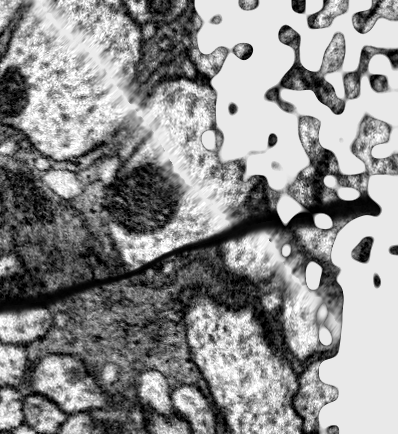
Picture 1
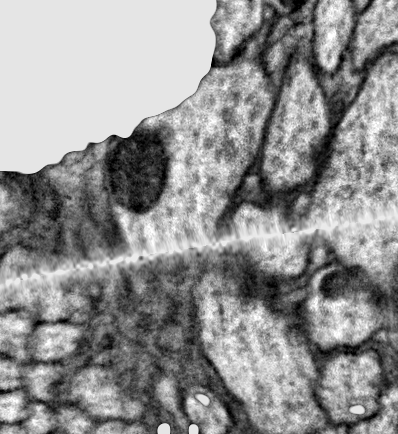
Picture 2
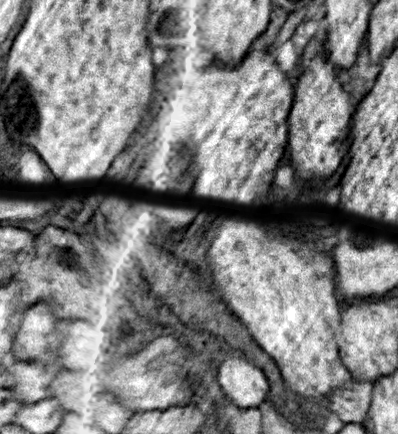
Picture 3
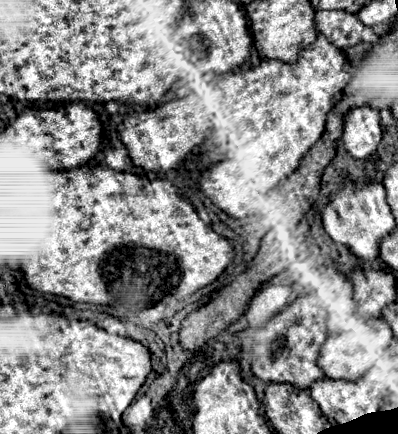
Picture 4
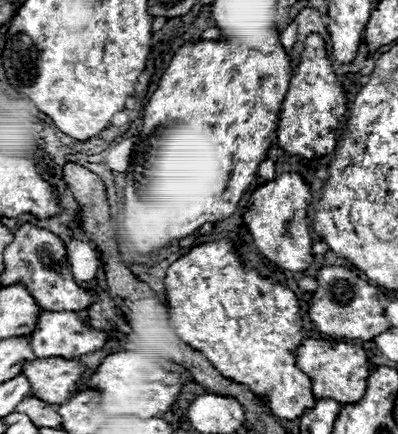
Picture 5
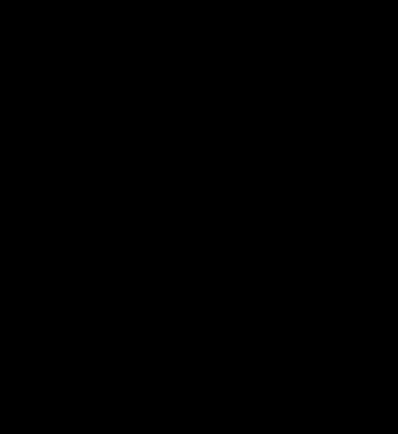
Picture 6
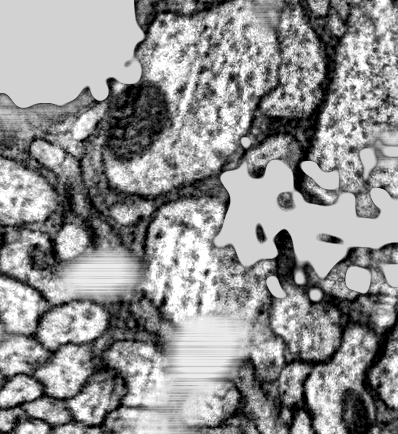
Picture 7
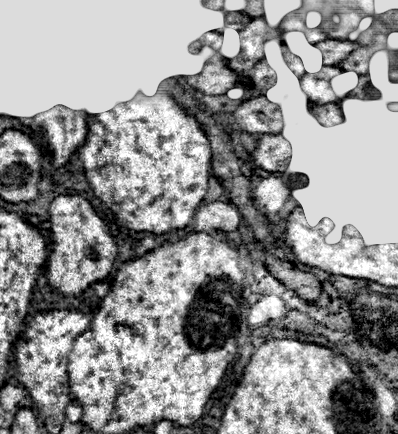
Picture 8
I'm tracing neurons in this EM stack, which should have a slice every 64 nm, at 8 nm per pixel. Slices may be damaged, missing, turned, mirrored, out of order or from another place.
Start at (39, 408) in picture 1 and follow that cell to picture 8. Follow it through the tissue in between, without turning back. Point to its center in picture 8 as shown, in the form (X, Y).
(258, 38)

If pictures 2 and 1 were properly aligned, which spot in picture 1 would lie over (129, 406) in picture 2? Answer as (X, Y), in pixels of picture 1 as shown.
(113, 400)

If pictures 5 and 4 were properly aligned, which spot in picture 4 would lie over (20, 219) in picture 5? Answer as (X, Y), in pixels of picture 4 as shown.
(254, 376)

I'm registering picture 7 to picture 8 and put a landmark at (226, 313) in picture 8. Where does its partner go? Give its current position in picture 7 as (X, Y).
(121, 118)

